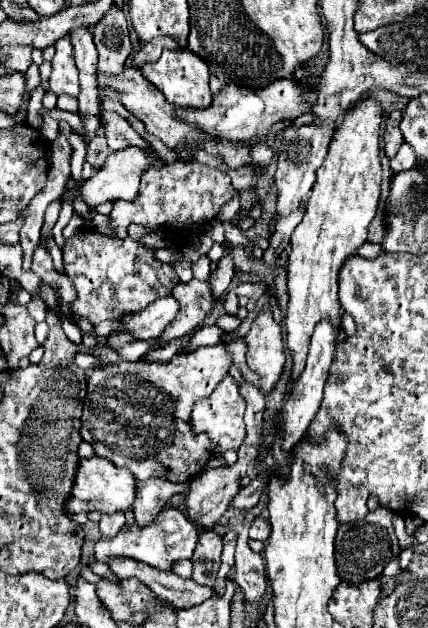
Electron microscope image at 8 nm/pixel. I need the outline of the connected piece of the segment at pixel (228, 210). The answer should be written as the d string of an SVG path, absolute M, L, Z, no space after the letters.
M235 193L235 197L233 197L225 207L221 207L217 219L221 219L221 221L231 221L233 215L239 211L239 207L241 207L241 203L239 203L239 193Z

